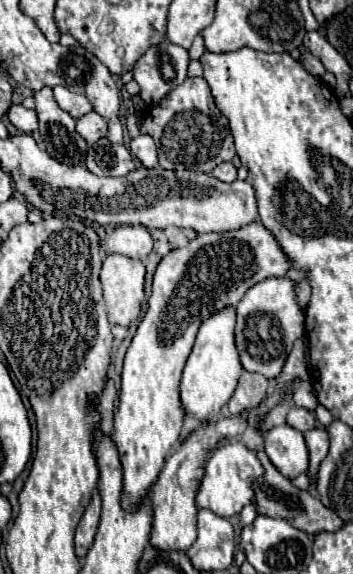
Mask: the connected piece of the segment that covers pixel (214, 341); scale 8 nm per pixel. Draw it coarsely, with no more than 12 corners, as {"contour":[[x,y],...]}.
{"contour":[[236,308],[210,314],[186,362],[180,400],[216,416],[242,374]]}

